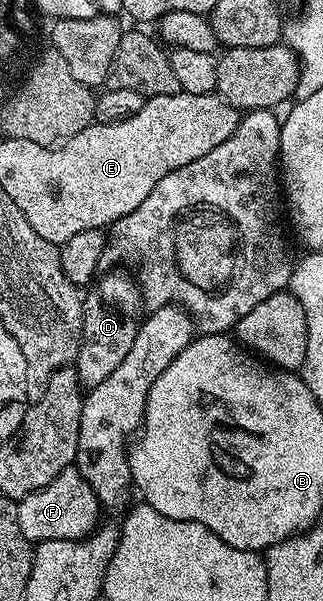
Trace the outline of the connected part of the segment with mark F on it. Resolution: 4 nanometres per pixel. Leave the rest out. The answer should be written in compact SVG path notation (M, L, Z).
M66 467L49 485L29 493L18 500L19 524L21 533L32 544L38 545L47 539L85 539L96 530L100 522L101 504L89 481L81 477L78 467Z

